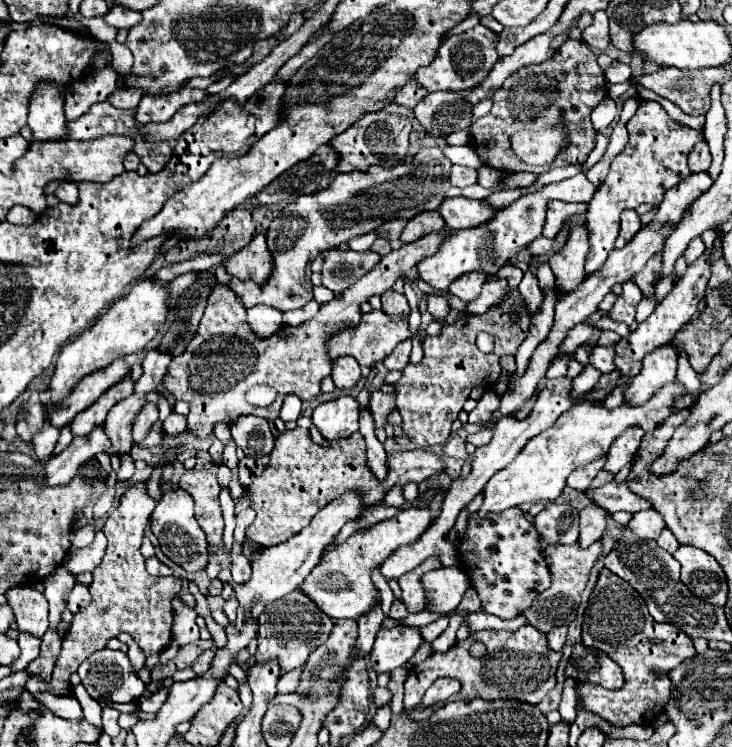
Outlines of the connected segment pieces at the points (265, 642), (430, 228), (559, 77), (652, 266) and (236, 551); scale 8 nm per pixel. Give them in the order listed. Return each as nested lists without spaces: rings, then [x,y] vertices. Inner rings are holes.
[[[295,589],[289,595],[281,597],[277,603],[267,605],[265,611],[259,615],[259,649],[255,653],[255,659],[259,663],[277,659],[282,672],[291,671],[303,665],[309,653],[329,639],[333,627],[335,621],[329,615],[325,615],[309,595]]]
[[[425,211],[425,213],[419,213],[415,215],[403,229],[401,233],[401,241],[403,243],[413,243],[429,233],[435,233],[435,231],[441,231],[445,227],[445,221],[441,219],[439,211]]]
[[[567,39],[557,55],[553,59],[545,61],[537,67],[523,67],[493,95],[493,107],[491,111],[481,117],[473,127],[473,139],[475,139],[475,151],[479,159],[495,169],[505,171],[535,171],[535,167],[529,167],[521,163],[509,149],[509,135],[517,133],[519,129],[537,129],[537,125],[549,125],[549,123],[569,123],[571,131],[571,147],[565,149],[557,157],[557,165],[573,165],[583,163],[587,155],[595,147],[595,129],[591,125],[591,111],[607,97],[607,79],[597,63],[597,55],[583,43],[583,41],[571,41]]]
[[[657,255],[653,259],[649,259],[649,263],[643,267],[641,275],[633,277],[633,281],[641,287],[643,295],[647,295],[647,297],[653,295],[653,271],[657,271]]]
[[[233,543],[233,551],[231,551],[231,575],[233,575],[235,583],[247,581],[249,575],[251,575],[251,565],[241,555],[241,543]]]

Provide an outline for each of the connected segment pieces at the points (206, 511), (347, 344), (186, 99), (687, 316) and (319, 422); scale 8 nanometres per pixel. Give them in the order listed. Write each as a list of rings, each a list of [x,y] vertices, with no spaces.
[[[205,469],[185,471],[177,483],[195,501],[195,517],[205,531],[207,543],[219,547],[223,535],[223,513],[219,502],[220,485],[215,475]]]
[[[379,309],[363,315],[361,323],[353,327],[353,331],[341,331],[341,335],[333,335],[333,339],[329,339],[329,355],[331,359],[337,359],[341,355],[351,355],[359,361],[359,365],[371,367],[377,361],[385,359],[385,355],[389,355],[389,351],[393,351],[393,347],[397,347],[399,341],[405,341],[409,337],[411,337],[411,331],[409,331],[407,317],[391,319],[389,315],[385,315],[385,311]]]
[[[183,89],[167,95],[143,97],[137,106],[135,119],[138,123],[163,123],[169,121],[181,107],[189,103],[199,103],[207,97],[205,89]]]
[[[701,255],[695,263],[691,263],[685,271],[685,275],[677,281],[677,285],[673,287],[673,291],[657,305],[657,309],[627,337],[623,337],[617,345],[615,345],[615,361],[617,361],[617,371],[619,377],[629,377],[633,379],[639,371],[641,371],[641,361],[647,353],[651,353],[653,349],[657,349],[659,345],[669,343],[669,339],[673,339],[677,335],[677,331],[687,325],[693,317],[693,313],[697,311],[699,301],[705,295],[705,285],[709,281],[709,265],[707,265],[707,257],[709,255]]]
[[[341,395],[333,401],[321,403],[313,411],[313,423],[329,441],[353,435],[359,427],[359,401],[351,395]]]

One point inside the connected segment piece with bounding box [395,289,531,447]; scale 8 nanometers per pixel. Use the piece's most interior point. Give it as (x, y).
(437, 387)

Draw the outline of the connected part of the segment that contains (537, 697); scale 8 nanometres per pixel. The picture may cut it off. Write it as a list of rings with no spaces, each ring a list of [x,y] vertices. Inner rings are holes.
[[[523,625],[517,631],[477,631],[471,633],[463,643],[455,643],[447,653],[433,653],[421,665],[415,665],[409,671],[405,681],[405,715],[421,721],[429,719],[433,709],[413,711],[413,707],[421,701],[423,693],[437,677],[451,677],[461,683],[461,691],[451,699],[515,699],[523,703],[537,705],[553,687],[555,687],[555,669],[561,661],[561,653],[551,651],[547,643],[547,635],[537,627]],[[473,641],[483,641],[487,647],[487,655],[479,661],[469,655],[469,645]]]

